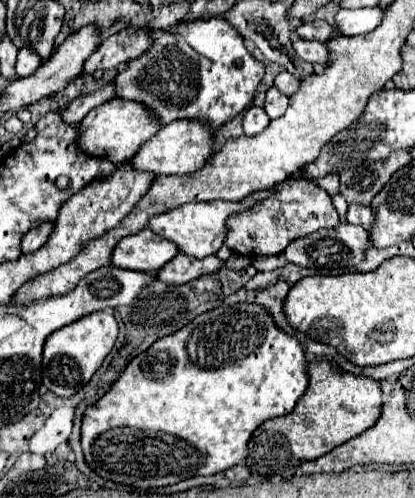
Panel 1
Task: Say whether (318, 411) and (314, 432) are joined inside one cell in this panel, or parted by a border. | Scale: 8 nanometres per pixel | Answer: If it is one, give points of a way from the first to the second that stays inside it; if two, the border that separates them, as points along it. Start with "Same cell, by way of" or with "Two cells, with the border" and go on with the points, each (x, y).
Same cell, by way of (323, 424)

